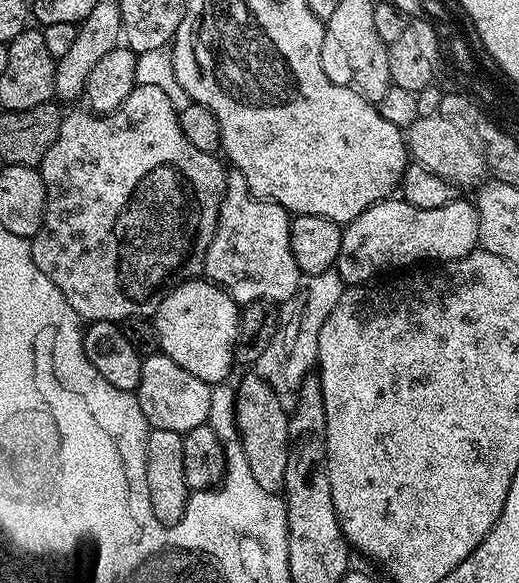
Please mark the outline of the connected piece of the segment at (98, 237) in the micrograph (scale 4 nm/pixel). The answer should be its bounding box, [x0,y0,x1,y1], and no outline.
[30,84,228,323]

